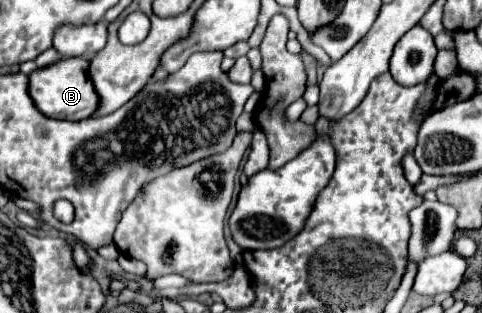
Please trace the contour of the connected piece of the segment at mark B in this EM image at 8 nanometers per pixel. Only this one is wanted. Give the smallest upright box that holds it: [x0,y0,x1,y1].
[29,58,99,120]

